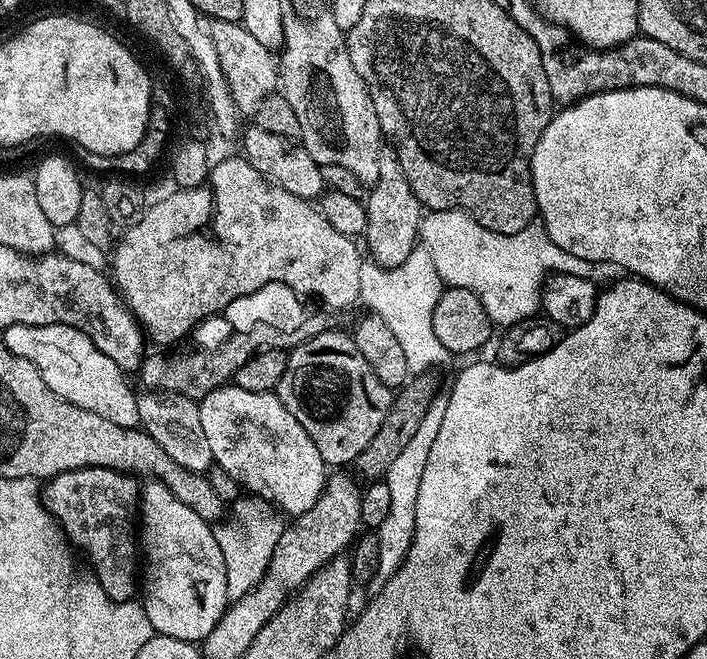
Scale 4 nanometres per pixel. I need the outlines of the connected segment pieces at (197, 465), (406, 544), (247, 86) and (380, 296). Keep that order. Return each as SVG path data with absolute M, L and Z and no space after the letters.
M144 390L137 395L138 414L140 415L139 427L154 438L178 466L186 466L186 470L207 473L213 467L214 461L210 454L210 441L202 431L202 414L197 401L186 398L177 392L157 392Z
M437 395L431 406L422 417L418 431L409 444L398 453L398 458L390 466L388 473L382 477L390 486L390 510L382 521L382 526L375 529L378 538L378 570L376 580L383 582L396 573L402 566L406 554L410 550L410 542L414 538L414 510L418 502L418 486L422 482L422 470L426 470L426 458L430 454L430 446L434 446L434 437L442 427L442 418L446 415L447 395Z
M212 20L210 31L214 50L218 50L218 62L222 64L222 74L226 74L237 109L244 114L259 112L264 99L278 88L278 60L273 49L262 46L262 42L258 42L258 38L254 38L254 34L240 22Z
M423 246L415 247L406 262L393 268L375 262L362 263L362 274L358 276L359 303L365 304L369 313L380 316L398 337L398 343L406 353L409 373L428 374L436 370L432 368L440 368L450 360L446 346L442 346L434 334L434 306L438 306L438 298L445 287L438 270L434 270L434 261Z

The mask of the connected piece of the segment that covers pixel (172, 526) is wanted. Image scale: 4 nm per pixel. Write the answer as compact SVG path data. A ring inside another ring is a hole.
M155 478L143 485L138 520L142 525L138 532L138 540L142 545L142 603L153 633L179 640L204 641L222 618L229 601L226 562L216 541L213 525L190 510L186 502L179 500L163 482Z

